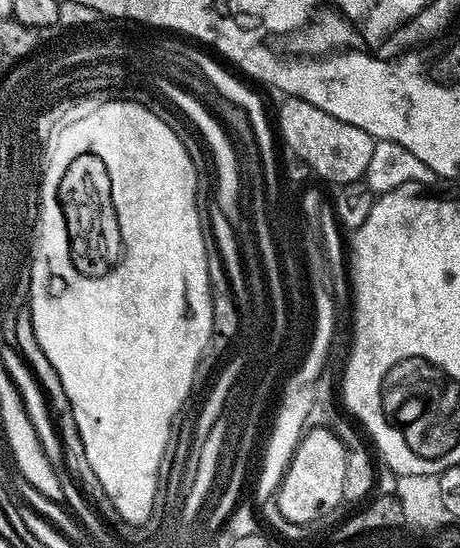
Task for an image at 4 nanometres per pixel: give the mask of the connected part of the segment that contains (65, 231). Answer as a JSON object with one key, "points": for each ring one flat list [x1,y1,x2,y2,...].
{"points":[[126,100,110,101,98,105,89,113,69,119,52,137,43,162,39,221,31,245,34,259,30,264,32,273,28,276,26,304,32,309,38,346,42,346,50,366,54,366,62,386,66,386,66,398,70,398,74,422,78,422,78,434,82,434,82,444,86,446,86,459,112,503,113,513,120,515,128,526,144,526,149,523,147,520,152,516,152,489,154,492,160,487,156,476,160,472,161,454,166,450,173,424,181,415,180,407,187,402,188,395,192,392,196,367,199,366,204,351,209,351,213,336,211,284,207,276,206,249,203,246,202,226,199,225,196,205,197,181,196,164,192,161,187,146,180,141,179,134,160,114]]}

